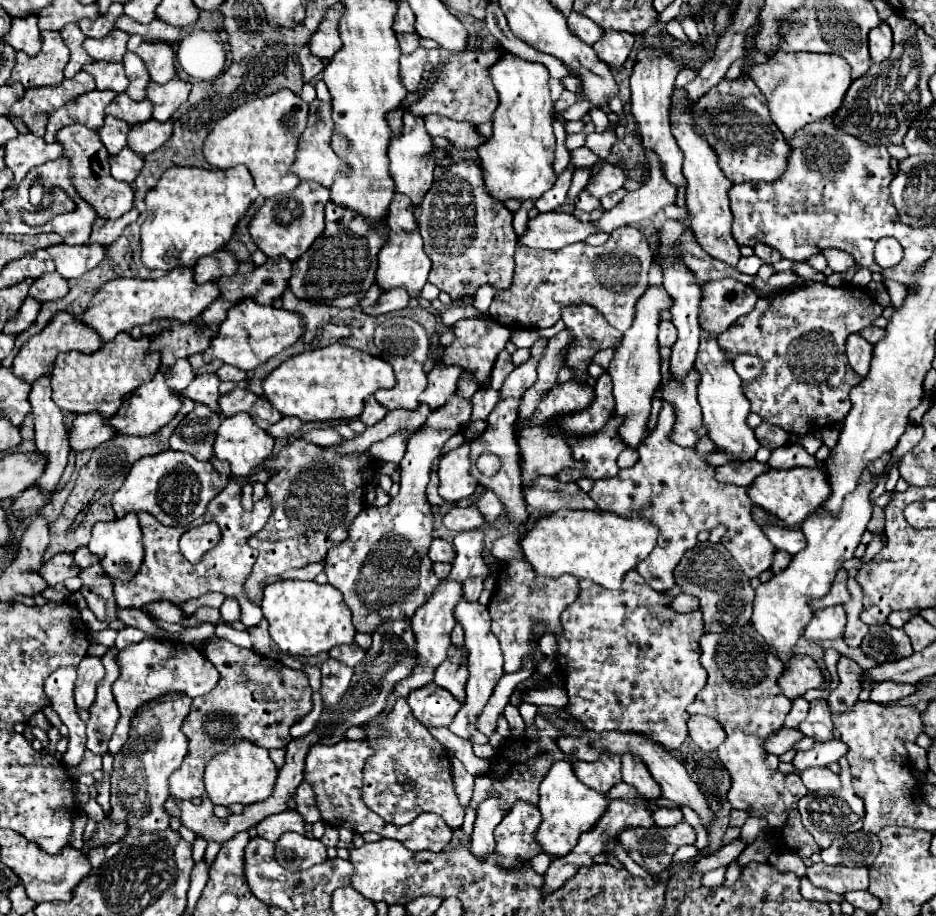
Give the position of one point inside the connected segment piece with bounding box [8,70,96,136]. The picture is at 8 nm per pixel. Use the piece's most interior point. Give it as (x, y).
(34, 109)

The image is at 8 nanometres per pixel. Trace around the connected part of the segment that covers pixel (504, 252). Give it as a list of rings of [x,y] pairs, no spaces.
[[[458,160],[448,166],[438,166],[434,172],[432,188],[426,192],[418,212],[420,234],[424,238],[424,250],[432,260],[430,282],[446,292],[450,298],[460,298],[464,294],[474,294],[482,284],[494,284],[504,290],[512,284],[514,276],[514,250],[518,246],[518,236],[512,228],[514,214],[504,208],[484,186],[484,170],[476,160]]]

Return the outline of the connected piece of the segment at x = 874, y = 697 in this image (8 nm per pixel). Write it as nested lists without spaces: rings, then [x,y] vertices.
[[[880,682],[874,684],[870,690],[870,702],[876,704],[894,704],[904,696],[910,696],[914,692],[912,684],[896,684],[896,682]]]

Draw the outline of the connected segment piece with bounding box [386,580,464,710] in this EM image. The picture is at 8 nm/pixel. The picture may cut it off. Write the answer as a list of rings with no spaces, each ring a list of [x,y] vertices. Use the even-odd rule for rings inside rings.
[[[442,580],[442,582],[438,584],[436,592],[432,594],[432,598],[424,604],[424,608],[416,610],[416,614],[414,614],[414,618],[412,618],[410,624],[412,624],[412,630],[414,630],[414,634],[416,634],[416,654],[418,654],[418,664],[420,664],[420,666],[414,670],[412,676],[408,676],[406,680],[402,680],[402,682],[396,686],[396,690],[388,696],[388,702],[386,702],[386,708],[388,708],[388,710],[392,708],[392,704],[394,704],[398,698],[408,696],[408,692],[412,692],[412,690],[416,690],[416,688],[420,688],[420,686],[432,682],[432,676],[434,676],[436,666],[440,666],[440,664],[448,658],[448,648],[452,646],[452,642],[450,642],[450,632],[452,632],[452,628],[454,628],[454,624],[456,624],[454,608],[456,608],[456,604],[462,600],[462,588],[464,588],[464,584],[458,582],[458,580]]]

